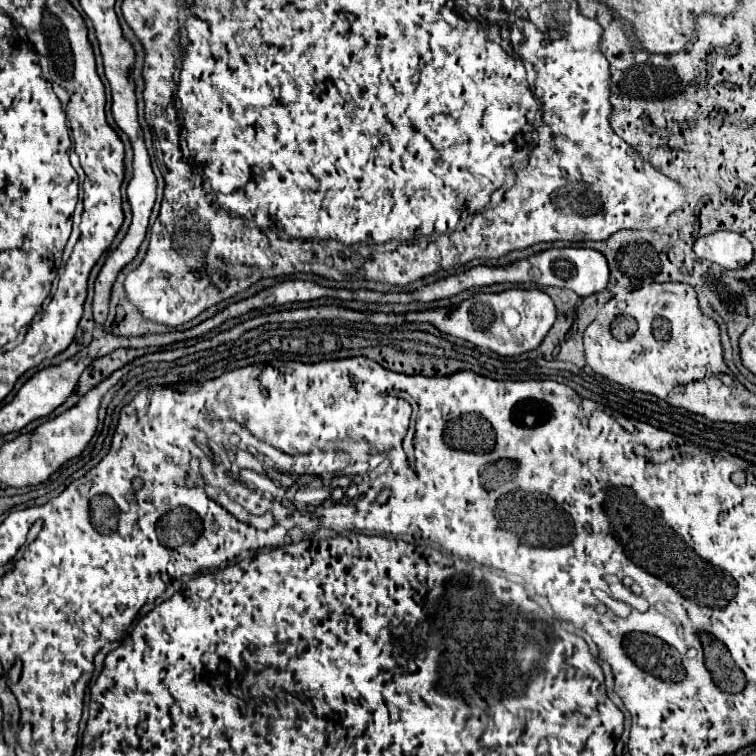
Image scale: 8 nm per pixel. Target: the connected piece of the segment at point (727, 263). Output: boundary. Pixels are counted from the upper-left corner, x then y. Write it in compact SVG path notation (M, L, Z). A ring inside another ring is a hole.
M714 232L694 242L694 254L726 270L738 270L752 262L754 248L738 232Z

